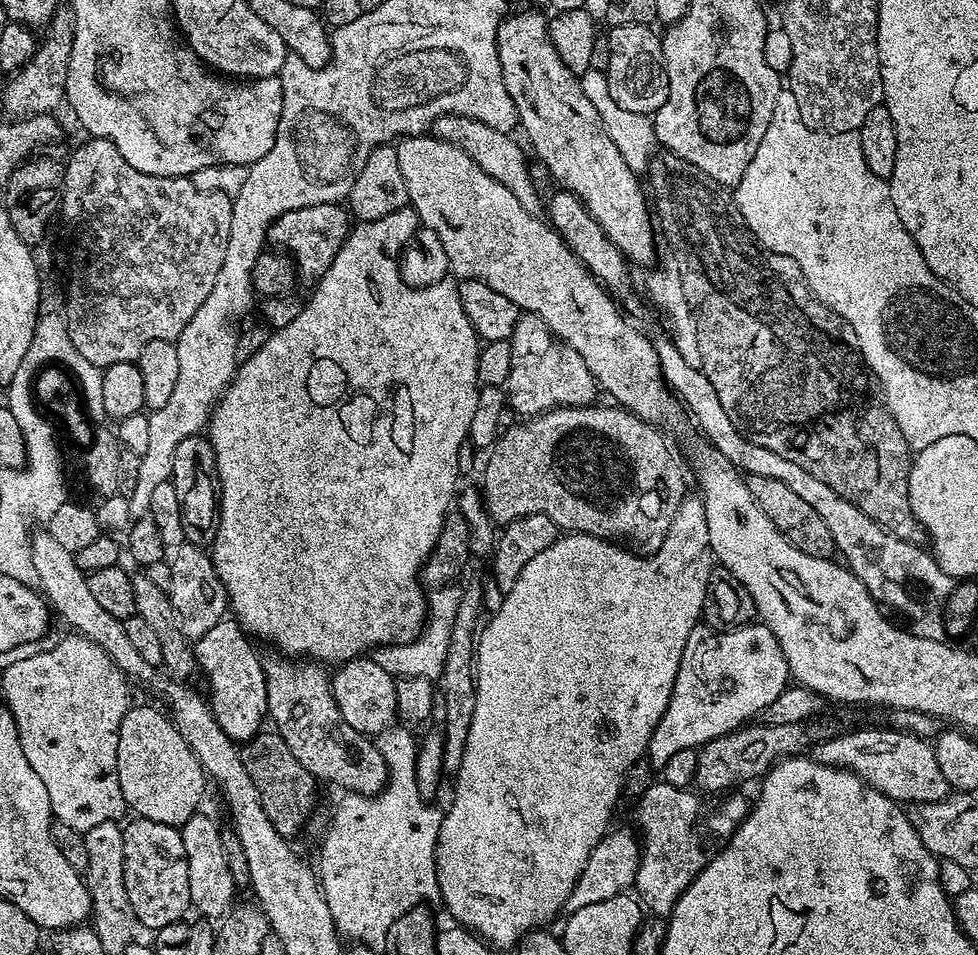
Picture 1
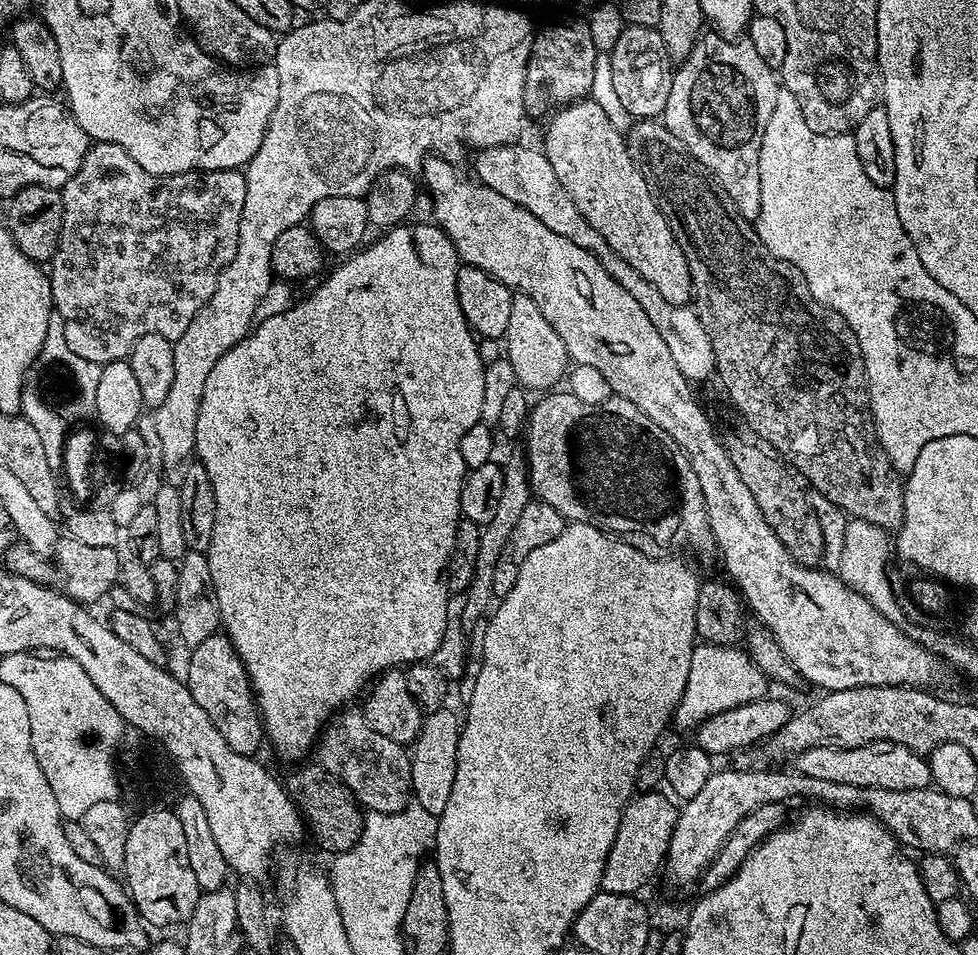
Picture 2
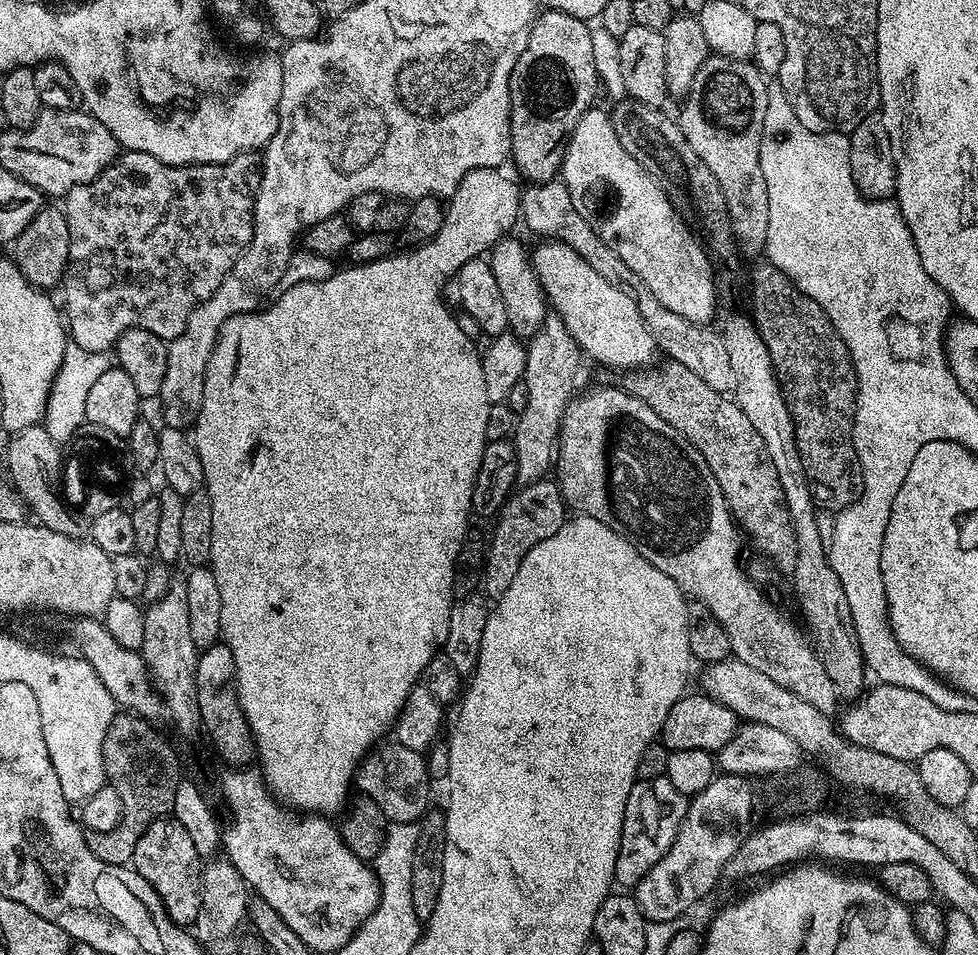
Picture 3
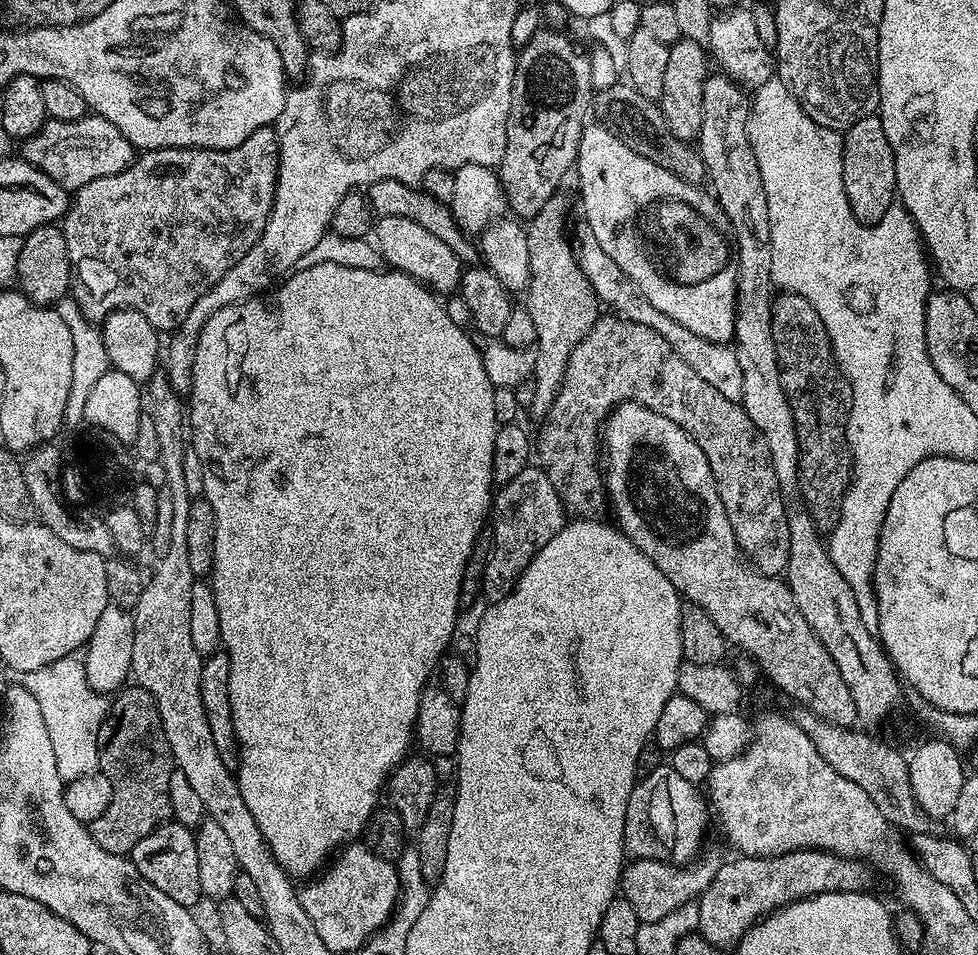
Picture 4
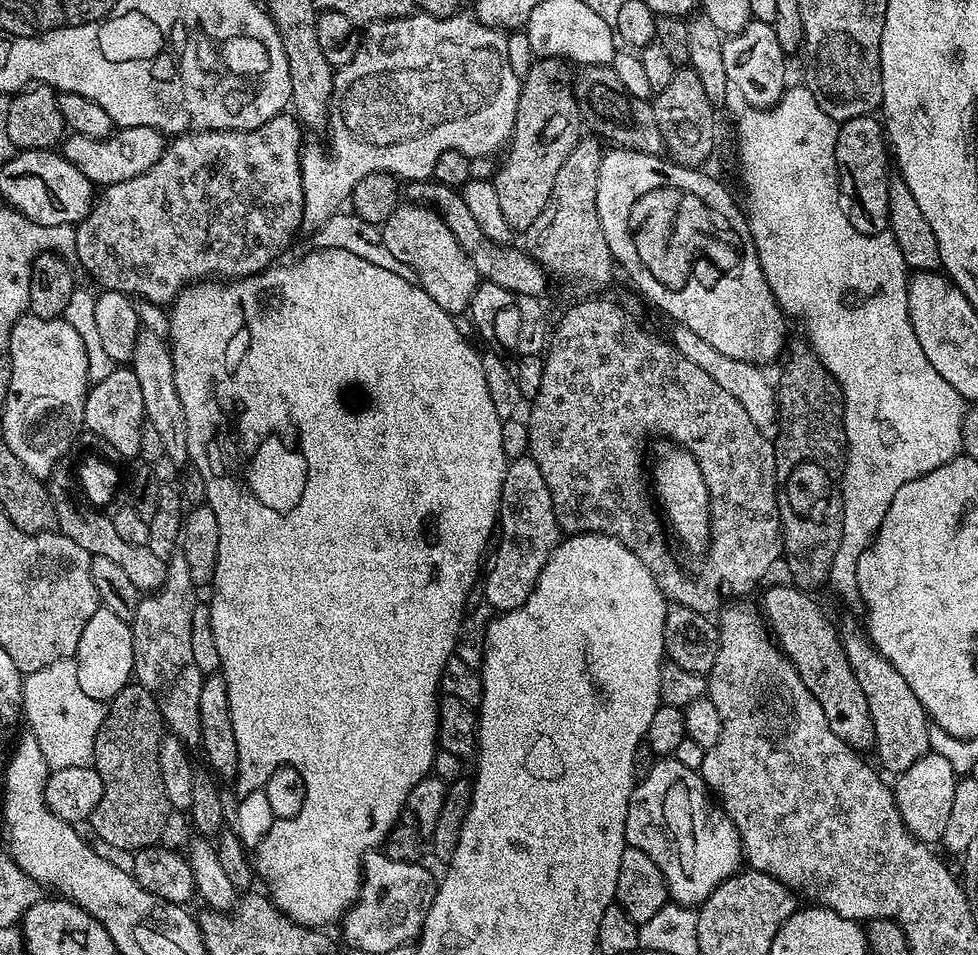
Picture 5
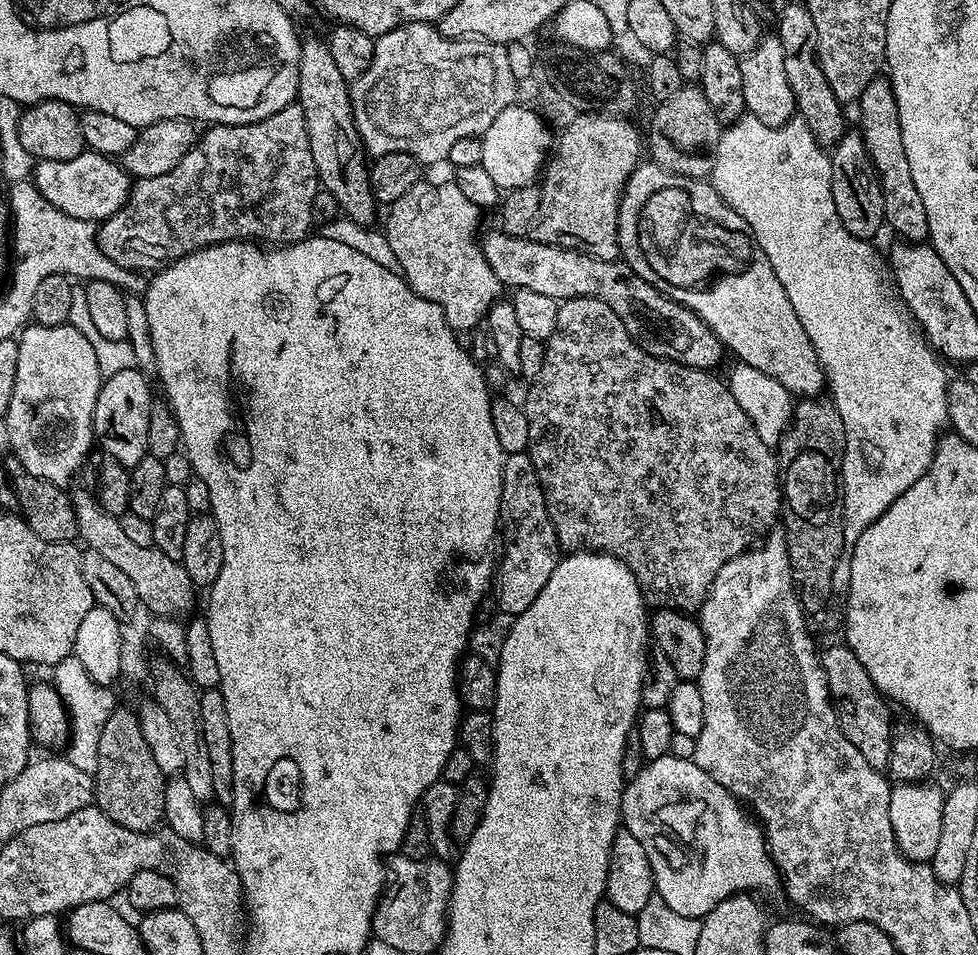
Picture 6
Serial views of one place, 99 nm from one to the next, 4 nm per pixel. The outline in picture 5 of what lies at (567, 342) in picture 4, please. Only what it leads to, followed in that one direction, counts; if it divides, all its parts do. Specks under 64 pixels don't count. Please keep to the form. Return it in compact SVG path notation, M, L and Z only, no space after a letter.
M581 138L574 150L570 150L554 178L546 210L538 214L534 226L530 226L522 236L524 251L533 256L545 272L564 280L604 280L608 271L614 268L610 246L606 246L606 234L602 234L596 209L598 166L605 149L600 148L599 139L591 139Z

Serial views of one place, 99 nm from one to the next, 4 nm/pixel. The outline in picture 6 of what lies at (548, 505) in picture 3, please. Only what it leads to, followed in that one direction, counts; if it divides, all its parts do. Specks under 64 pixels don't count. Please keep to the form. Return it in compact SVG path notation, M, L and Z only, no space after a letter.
M527 451L505 455L498 536L501 541L504 539L504 553L501 556L499 553L498 567L494 572L495 607L515 618L530 610L530 602L542 594L542 586L550 582L550 574L554 574L562 559L562 549L550 522L544 491L538 482L538 470L534 470L534 462Z

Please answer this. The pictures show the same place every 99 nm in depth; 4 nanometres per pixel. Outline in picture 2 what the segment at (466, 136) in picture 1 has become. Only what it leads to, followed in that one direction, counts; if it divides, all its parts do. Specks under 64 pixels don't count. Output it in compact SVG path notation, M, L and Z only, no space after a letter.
M517 142L479 149L475 153L475 179L490 190L498 190L502 198L510 198L510 202L522 206L522 210L530 210L530 214L534 214L538 222L543 222L547 228L554 230L554 234L562 234L562 238L570 238L574 246L590 250L590 254L594 254L594 258L602 262L606 274L610 274L610 278L614 278L614 282L618 282L622 290L630 290L630 294L638 301L638 306L642 306L646 318L650 318L654 330L658 330L662 342L666 342L674 363L678 370L682 370L684 377L690 382L704 380L708 375L711 377L716 370L714 352L710 346L710 336L706 334L706 330L702 330L702 322L695 307L666 302L666 298L662 298L662 294L658 294L658 290L654 290L654 286L650 286L650 282L646 282L646 278L642 278L638 270L634 270L634 266L626 262L626 258L614 254L614 250L610 250L610 242L606 242L606 238L602 238L602 234L598 234L598 230L594 230L594 226L590 226L590 222L582 218L578 206L570 202L570 194L566 194L562 182L558 182L558 174L554 174L554 166L550 166L543 151L539 147L523 148L522 145L523 143Z

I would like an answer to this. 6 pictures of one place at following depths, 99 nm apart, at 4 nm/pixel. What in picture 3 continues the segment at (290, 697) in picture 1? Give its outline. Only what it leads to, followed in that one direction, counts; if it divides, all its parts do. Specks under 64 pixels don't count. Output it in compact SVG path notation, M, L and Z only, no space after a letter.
M384 742L372 749L360 762L356 769L354 784L363 795L372 799L374 806L382 810L382 814L391 823L415 824L429 811L428 762L425 753L418 750L410 750L397 742Z

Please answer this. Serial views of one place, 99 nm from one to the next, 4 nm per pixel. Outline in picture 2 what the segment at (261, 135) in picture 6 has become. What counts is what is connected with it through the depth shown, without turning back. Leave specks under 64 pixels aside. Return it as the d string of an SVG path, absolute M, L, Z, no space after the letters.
M96 142L89 147L86 158L82 158L82 166L78 166L78 174L74 174L74 178L70 178L70 182L64 184L60 192L60 197L62 198L62 206L64 207L62 210L62 230L58 238L58 250L53 254L50 261L52 306L55 315L60 317L60 322L64 325L66 346L70 346L70 350L74 350L74 354L78 354L78 358L86 358L86 362L94 362L95 364L103 366L115 360L125 359L131 354L134 342L138 342L138 338L142 338L146 334L162 334L162 338L173 342L178 338L182 338L182 334L186 334L186 326L190 326L190 322L194 322L198 310L202 310L202 306L210 298L210 294L214 294L214 286L218 286L218 278L222 274L222 270L232 261L234 254L238 250L238 230L240 229L240 219L242 218L242 206L246 202L246 182L244 181L244 172L234 168L222 168L219 172L198 171L183 172L182 174L174 174L173 176L155 176L146 170L142 170L142 166L138 166L138 162L134 162L134 158L130 158L130 154L126 154L126 150L122 150L122 146Z

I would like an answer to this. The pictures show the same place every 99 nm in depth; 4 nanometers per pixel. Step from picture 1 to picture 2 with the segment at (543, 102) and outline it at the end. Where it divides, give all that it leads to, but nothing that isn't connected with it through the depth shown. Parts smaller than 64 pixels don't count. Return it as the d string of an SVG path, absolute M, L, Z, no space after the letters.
M590 98L575 100L553 111L548 122L543 154L550 166L554 166L558 182L562 182L566 194L570 194L570 202L578 206L582 218L586 218L586 222L610 242L610 250L626 258L666 302L688 304L692 299L692 279L686 254L682 254L682 246L678 246L666 218L656 208L644 175L630 158L625 133L616 128L614 122L606 118L606 110Z

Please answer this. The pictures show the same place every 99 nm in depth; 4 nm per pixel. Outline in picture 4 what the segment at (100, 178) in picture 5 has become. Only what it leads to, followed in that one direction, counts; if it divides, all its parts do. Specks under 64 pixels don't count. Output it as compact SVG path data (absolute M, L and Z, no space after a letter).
M95 114L83 116L74 122L62 122L51 118L27 140L23 141L23 159L42 170L54 182L75 190L94 182L94 178L106 178L130 167L134 159L132 143L106 118Z

